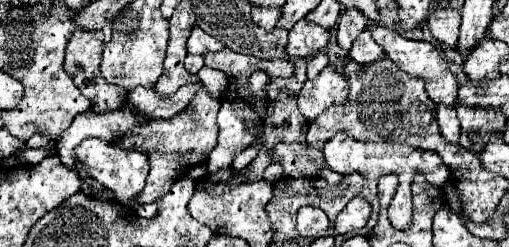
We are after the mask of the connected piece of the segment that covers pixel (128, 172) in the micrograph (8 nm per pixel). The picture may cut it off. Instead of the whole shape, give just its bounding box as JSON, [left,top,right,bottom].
[76,138,150,204]

